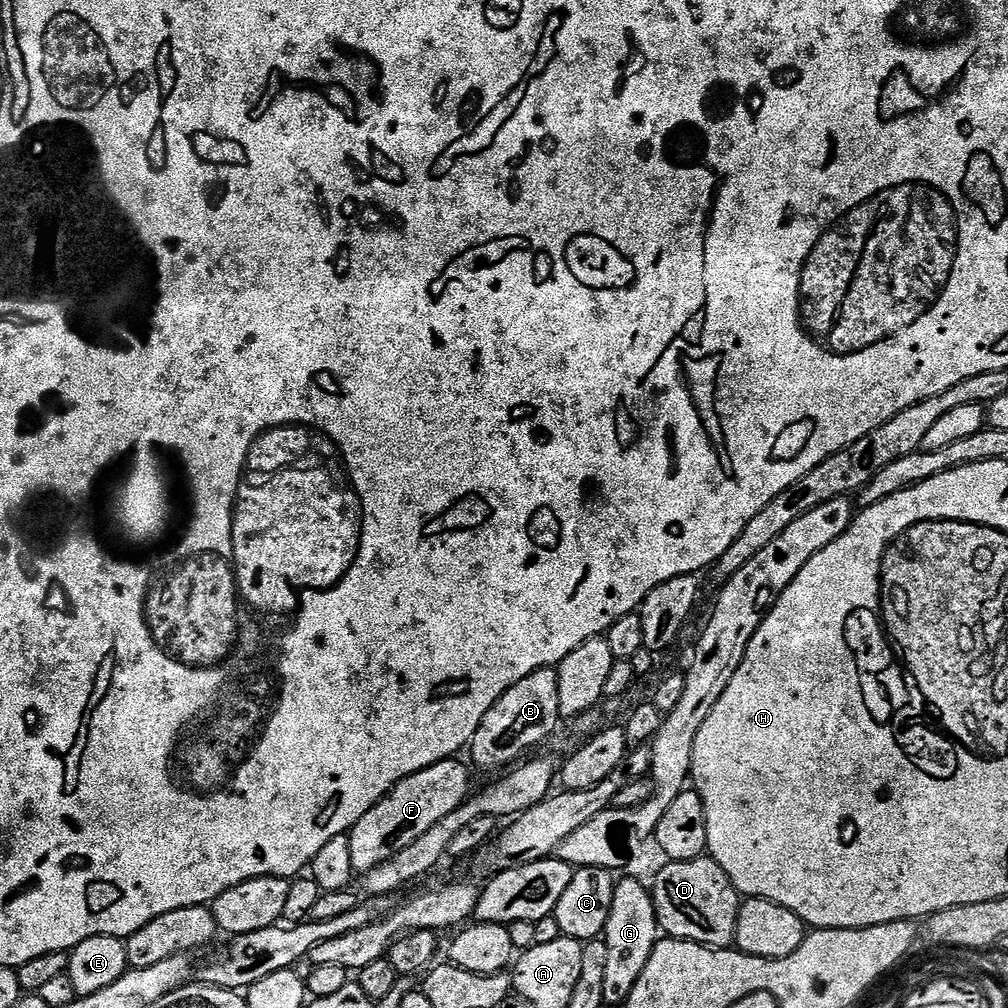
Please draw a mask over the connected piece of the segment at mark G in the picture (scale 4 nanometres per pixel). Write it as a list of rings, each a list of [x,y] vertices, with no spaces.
[[[632,876],[625,880],[617,879],[614,902],[610,902],[610,918],[606,918],[602,937],[606,946],[606,975],[602,993],[605,1005],[619,1006],[630,998],[630,990],[634,990],[634,982],[638,982],[642,970],[646,970],[646,962],[650,962],[650,954],[661,936],[649,885]]]

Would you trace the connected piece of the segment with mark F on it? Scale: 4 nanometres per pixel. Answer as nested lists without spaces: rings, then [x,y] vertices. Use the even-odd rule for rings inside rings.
[[[453,758],[440,760],[426,770],[418,770],[418,774],[410,774],[402,782],[398,782],[398,786],[391,788],[373,808],[366,810],[366,814],[362,814],[360,821],[353,826],[351,832],[347,833],[350,838],[350,855],[357,874],[374,870],[374,866],[382,866],[382,862],[386,862],[386,858],[394,858],[394,854],[398,854],[398,850],[406,850],[406,846],[410,846],[410,842],[422,838],[422,834],[426,834],[426,830],[430,830],[430,826],[434,826],[439,820],[446,818],[446,814],[450,814],[450,810],[458,810],[458,806],[464,804],[470,795],[468,787],[472,784],[472,776],[468,773],[469,765],[465,764],[460,761],[460,758]]]

